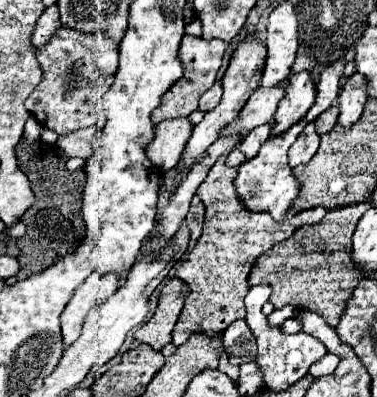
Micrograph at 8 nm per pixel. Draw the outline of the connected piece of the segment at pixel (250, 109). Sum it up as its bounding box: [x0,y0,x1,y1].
[219,84,285,136]

